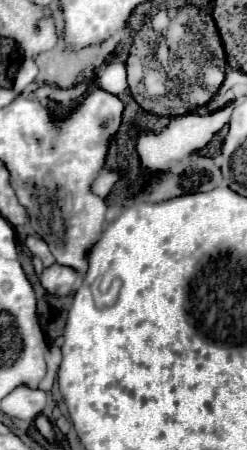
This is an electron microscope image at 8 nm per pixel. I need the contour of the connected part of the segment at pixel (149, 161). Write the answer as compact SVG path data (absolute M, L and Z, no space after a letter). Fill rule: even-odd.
M225 106L213 114L205 114L205 116L197 116L197 114L185 114L185 116L177 116L171 118L169 126L159 132L141 132L137 136L137 152L139 152L139 160L143 164L143 168L149 174L157 174L157 172L171 172L171 168L183 160L187 160L193 152L201 150L203 146L207 146L211 142L211 138L215 136L215 132L219 132L231 116L231 106Z

